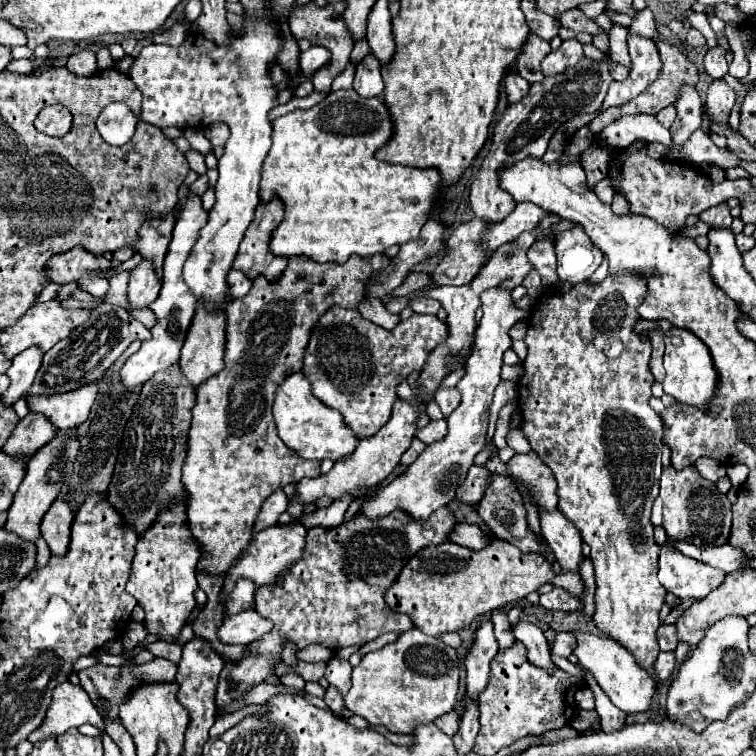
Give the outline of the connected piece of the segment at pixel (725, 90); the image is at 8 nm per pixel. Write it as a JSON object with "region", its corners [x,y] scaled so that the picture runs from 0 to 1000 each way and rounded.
{"region":[[[944,106],[937,116],[937,151],[947,161],[960,161],[974,135],[974,122],[958,106]]]}

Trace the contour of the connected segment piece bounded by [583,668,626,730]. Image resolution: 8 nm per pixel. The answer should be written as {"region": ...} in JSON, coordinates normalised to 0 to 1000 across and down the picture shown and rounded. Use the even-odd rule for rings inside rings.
{"region":[[[772,885],[772,897],[778,902],[778,907],[783,910],[786,921],[788,921],[788,942],[794,947],[794,958],[796,958],[796,966],[812,966],[812,963],[823,963],[828,958],[828,944],[820,942],[807,926],[799,923],[799,915],[796,910],[788,905],[788,899],[783,897],[783,892]]]}

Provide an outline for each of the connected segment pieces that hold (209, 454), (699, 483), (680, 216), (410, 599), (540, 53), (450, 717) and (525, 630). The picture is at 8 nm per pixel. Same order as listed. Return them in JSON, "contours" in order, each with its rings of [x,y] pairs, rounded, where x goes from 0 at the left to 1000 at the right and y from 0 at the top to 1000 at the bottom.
{"contours":[[[[467,336],[458,349],[419,348],[407,341],[389,339],[384,341],[381,354],[365,376],[344,365],[336,370],[333,384],[328,386],[328,392],[323,392],[323,397],[307,397],[299,405],[299,484],[291,495],[280,497],[278,503],[270,503],[270,508],[259,513],[262,529],[254,545],[249,603],[241,619],[241,643],[249,651],[249,696],[254,709],[259,709],[267,722],[267,735],[262,741],[259,757],[272,757],[278,762],[299,757],[315,738],[315,733],[323,728],[323,722],[333,717],[333,693],[349,661],[362,648],[376,646],[378,640],[392,640],[399,632],[418,632],[423,627],[423,611],[392,603],[392,598],[386,598],[370,582],[360,550],[365,513],[381,495],[397,489],[397,476],[418,423],[439,405],[474,407],[474,402],[481,397],[481,370],[487,370],[492,360],[511,352],[513,339],[508,336],[492,339],[492,347],[489,341],[478,343]]],[[[881,619],[873,632],[873,659],[878,667],[878,690],[889,717],[913,717],[923,725],[958,722],[966,709],[968,696],[968,667],[966,661],[950,651],[947,640],[931,635],[921,619],[905,619],[902,624],[892,624],[892,619]]],[[[854,196],[847,201],[839,201],[831,212],[823,214],[823,228],[817,235],[810,235],[812,249],[820,249],[820,254],[831,262],[833,278],[841,283],[854,283],[870,296],[878,296],[886,310],[894,310],[905,296],[913,283],[926,283],[934,275],[960,267],[963,262],[974,259],[979,267],[995,249],[995,241],[981,235],[981,238],[958,238],[952,243],[944,243],[937,233],[921,228],[918,222],[902,220],[894,212],[865,212],[854,206]]],[[[656,714],[656,720],[646,720],[632,730],[598,717],[585,717],[548,733],[508,786],[508,794],[521,810],[542,815],[545,825],[558,836],[582,841],[587,836],[606,836],[614,828],[622,828],[627,817],[648,812],[653,804],[680,799],[720,772],[743,778],[767,796],[772,791],[772,767],[765,755],[734,759],[718,735],[690,733],[669,714]]],[[[701,42],[693,66],[688,66],[688,71],[685,71],[683,82],[680,82],[685,98],[693,101],[701,111],[704,108],[714,108],[720,103],[714,85],[722,77],[725,69],[728,69],[728,58],[722,53],[717,53],[714,48]]],[[[608,926],[608,931],[606,931],[606,937],[603,937],[603,939],[593,942],[593,944],[585,944],[585,947],[579,947],[579,950],[574,952],[574,958],[577,958],[577,960],[582,960],[582,963],[585,963],[585,968],[590,968],[593,974],[598,974],[598,971],[603,968],[603,963],[606,963],[606,950],[608,950],[611,937],[614,937],[614,926]]],[[[688,820],[685,825],[677,828],[677,839],[683,841],[683,847],[688,847],[696,860],[698,860],[698,873],[709,881],[720,881],[720,884],[735,884],[728,873],[728,860],[725,860],[725,849],[717,839],[717,833],[698,823],[698,820]]]]}

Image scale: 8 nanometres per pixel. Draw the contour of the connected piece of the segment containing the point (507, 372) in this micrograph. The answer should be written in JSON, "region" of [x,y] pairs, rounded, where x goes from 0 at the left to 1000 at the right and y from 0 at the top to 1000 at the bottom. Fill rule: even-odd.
{"region":[[[665,483],[663,491],[663,500],[669,504],[683,505],[692,497],[693,489],[690,483]]]}

